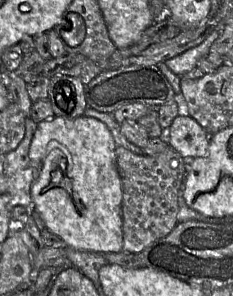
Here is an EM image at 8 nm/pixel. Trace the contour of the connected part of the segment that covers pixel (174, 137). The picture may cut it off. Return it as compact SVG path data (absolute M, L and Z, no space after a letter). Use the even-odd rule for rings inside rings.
M182 112L165 130L164 138L183 158L197 158L206 154L210 136L196 120Z

